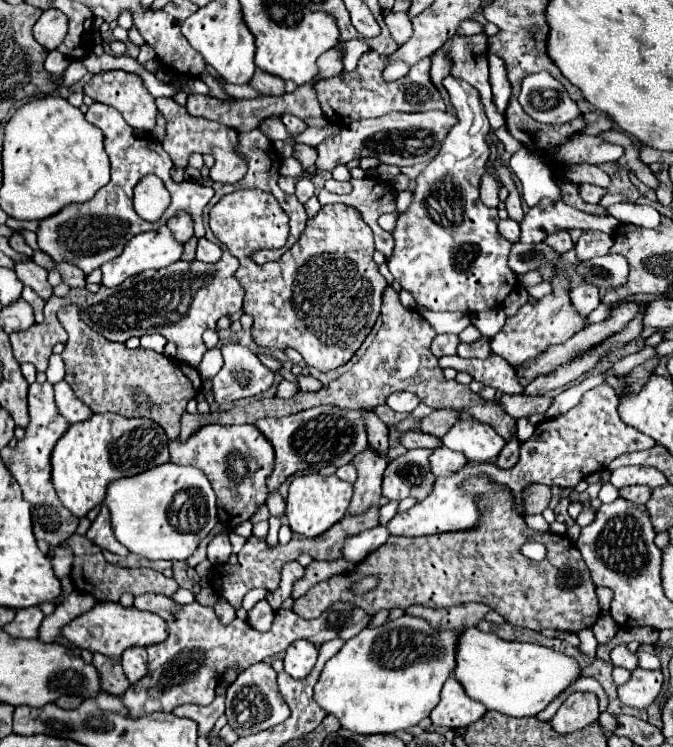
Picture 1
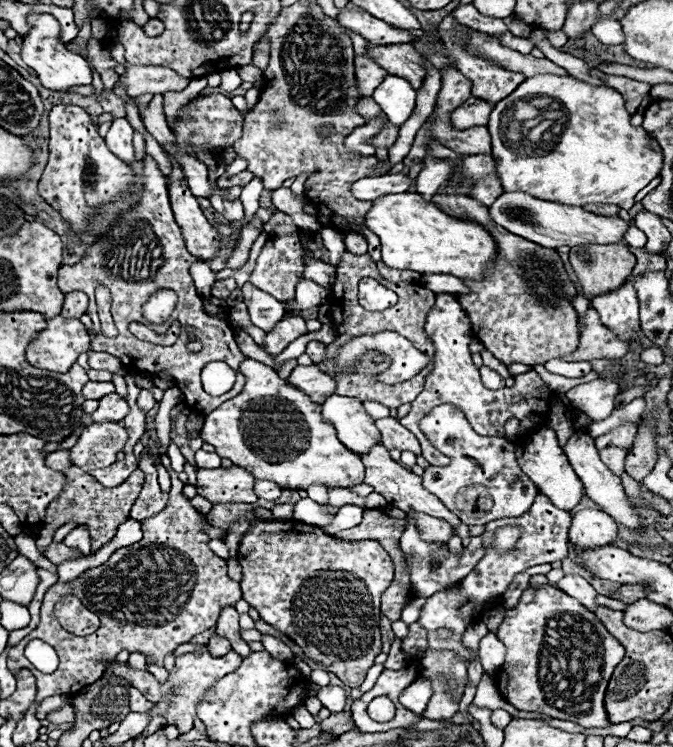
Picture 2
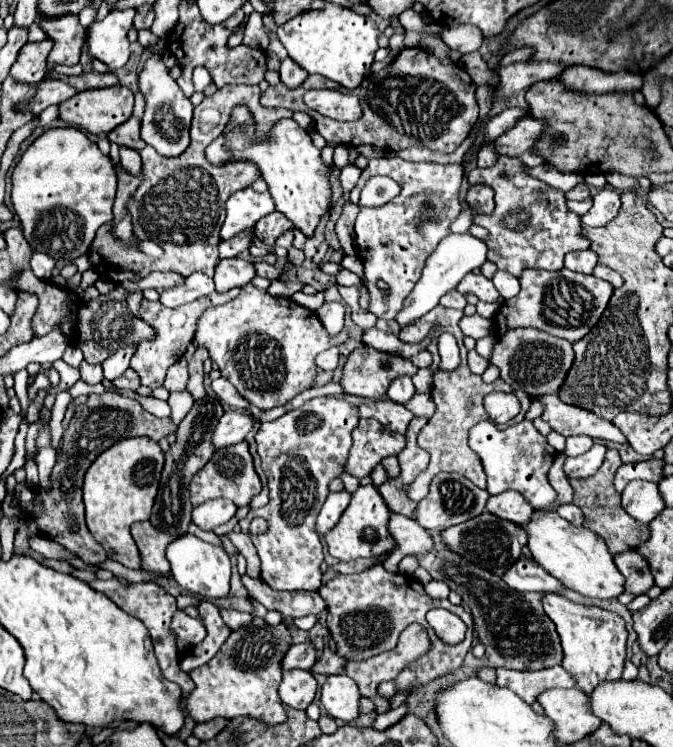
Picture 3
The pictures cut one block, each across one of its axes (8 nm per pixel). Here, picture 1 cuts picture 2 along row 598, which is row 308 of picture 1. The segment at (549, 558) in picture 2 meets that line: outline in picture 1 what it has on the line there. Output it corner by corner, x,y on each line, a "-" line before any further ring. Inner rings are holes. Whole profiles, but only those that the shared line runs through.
446,76
442,84
448,90
450,102
454,104
460,120
446,136
438,156
418,174
413,200
406,212
398,217
396,228
392,232
396,246
388,258
388,268
394,280
398,280
404,290
412,292
418,306
424,306
432,312
478,314
500,306
512,288
516,288
518,278
506,264
510,242
496,232
498,214
494,208
484,206
480,200
480,178
490,156
484,136
490,132
490,124
486,120
478,90
464,80
454,80
454,76

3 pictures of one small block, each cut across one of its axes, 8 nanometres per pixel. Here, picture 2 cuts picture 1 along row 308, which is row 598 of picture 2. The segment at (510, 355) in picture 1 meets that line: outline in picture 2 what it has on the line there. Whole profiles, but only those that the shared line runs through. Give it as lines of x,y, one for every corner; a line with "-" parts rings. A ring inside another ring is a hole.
544,584
540,588
528,586
518,604
504,612
504,622
496,630
498,640
506,646
504,664
494,672
494,684
500,694
514,708
524,712
540,712
552,718
570,720
584,728
608,728
608,714
604,710
604,692
612,670
624,656
624,646
604,628
592,610
564,594
556,586

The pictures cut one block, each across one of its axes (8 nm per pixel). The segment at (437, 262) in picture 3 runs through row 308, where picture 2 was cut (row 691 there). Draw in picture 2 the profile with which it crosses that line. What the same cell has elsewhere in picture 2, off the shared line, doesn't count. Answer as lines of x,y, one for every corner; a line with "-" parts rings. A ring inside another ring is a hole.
414,682
408,688
404,688
404,692
400,694
398,700
406,710
422,716
430,696
432,696
432,688
430,688
428,682

